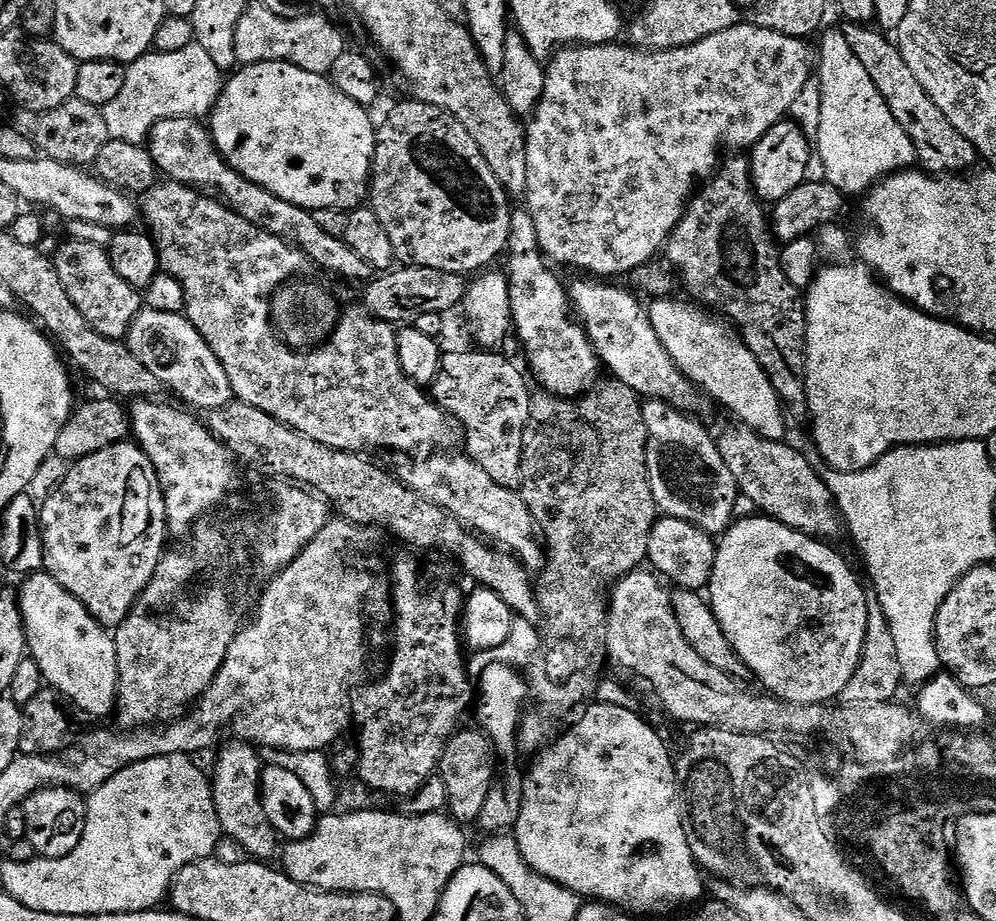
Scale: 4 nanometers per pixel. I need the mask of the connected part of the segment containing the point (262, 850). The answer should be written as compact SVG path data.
M239 738L233 741L233 744L225 743L219 749L221 752L216 760L216 769L210 772L212 797L220 829L227 839L229 836L242 851L252 855L249 857L260 862L275 861L275 856L277 859L282 848L282 837L276 831L276 825L270 822L266 797L260 791L260 779L264 776L266 765L261 760L255 743Z

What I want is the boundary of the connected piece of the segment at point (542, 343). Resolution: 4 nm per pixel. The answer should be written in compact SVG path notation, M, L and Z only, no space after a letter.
M513 247L512 261L506 269L514 334L524 343L528 364L543 391L552 396L562 396L565 400L587 396L601 379L601 358L583 324L574 315L566 284L548 269L549 261L539 247L531 247Z

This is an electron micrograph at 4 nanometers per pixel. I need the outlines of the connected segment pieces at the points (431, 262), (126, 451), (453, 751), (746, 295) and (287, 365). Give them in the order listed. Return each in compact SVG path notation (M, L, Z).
M409 98L405 104L398 105L385 118L384 125L382 123L379 125L376 159L370 181L370 206L378 214L382 226L386 226L386 232L390 234L390 240L394 242L397 261L403 262L408 266L417 264L418 266L426 266L430 270L446 270L447 272L459 272L461 274L474 272L473 274L476 274L481 270L487 269L489 267L487 264L504 247L506 247L505 249L509 247L508 236L511 237L513 235L513 205L510 203L508 192L500 185L498 178L494 178L494 170L490 170L486 158L482 158L482 150L478 150L478 142L474 142L470 130L466 130L466 126L462 126L462 122L458 122L450 113L445 112L443 108L437 108L435 104L426 104L424 101L415 98Z
M135 442L106 446L106 450L98 450L98 454L90 454L90 458L75 461L69 468L72 469L65 474L60 489L40 508L40 525L44 527L44 568L48 575L54 578L54 582L58 582L58 586L62 586L67 592L74 594L74 598L83 602L86 610L99 624L103 624L109 630L115 630L132 615L138 601L143 597L144 591L148 589L148 584L156 576L161 560L166 555L164 543L168 540L170 521L164 501L164 487L160 485L160 479L154 470L154 462L150 462L150 458Z
M461 727L455 736L448 739L446 750L440 759L438 774L446 782L448 794L447 815L461 826L475 825L482 814L482 806L486 806L486 798L490 798L490 790L494 786L492 780L496 776L497 753L487 734L479 727Z
M732 154L719 165L718 171L691 197L688 211L668 239L667 263L682 277L682 284L693 292L701 305L715 310L738 329L746 346L761 363L773 383L787 415L794 421L809 419L806 394L806 314L804 296L786 278L778 241L772 235L769 213L752 188L752 165L740 154Z
M165 179L163 182L155 184L151 190L139 197L138 207L142 213L143 223L148 223L146 225L147 231L156 241L156 248L160 251L161 269L169 272L174 278L178 278L178 282L182 282L182 288L186 290L188 320L196 327L198 334L202 334L202 338L206 338L206 342L210 346L210 350L214 350L218 362L222 362L222 366L226 370L226 378L230 378L232 393L239 403L254 406L266 414L270 414L270 418L306 434L306 438L314 438L314 442L322 442L322 446L330 446L334 450L342 450L343 452L364 454L369 451L367 448L385 448L388 452L421 451L420 453L428 454L433 450L452 450L455 449L452 447L456 443L458 445L461 443L462 427L459 421L450 418L449 414L434 399L430 398L429 393L421 385L415 384L404 373L402 362L398 356L397 329L393 325L387 324L385 320L380 320L379 317L372 315L367 307L359 306L360 308L352 308L349 312L347 309L341 315L340 321L336 323L336 331L332 333L332 339L328 343L320 345L319 348L297 350L284 343L280 333L274 327L272 303L276 293L285 284L303 277L305 275L304 267L310 264L309 258L296 245L288 243L288 241L267 232L265 228L260 228L259 225L247 220L215 195L194 188L191 184L179 184L177 180Z

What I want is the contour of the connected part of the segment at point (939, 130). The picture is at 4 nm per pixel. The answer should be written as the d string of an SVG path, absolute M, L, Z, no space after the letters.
M848 22L842 28L846 42L850 42L850 50L862 62L866 74L870 74L874 86L878 86L878 94L882 94L882 102L890 106L890 114L898 121L898 126L910 134L910 142L914 142L916 151L916 164L923 171L933 176L946 176L949 174L964 174L975 169L978 164L976 147L950 123L950 118L938 110L934 98L922 90L922 82L914 75L914 70L906 66L906 58L902 58L899 43L887 40L883 31L867 24Z

